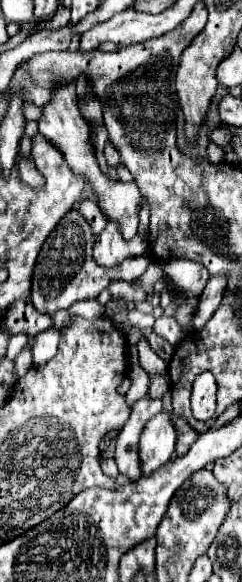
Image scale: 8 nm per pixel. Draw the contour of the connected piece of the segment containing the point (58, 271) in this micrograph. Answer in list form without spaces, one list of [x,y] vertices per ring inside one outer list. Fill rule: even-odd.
[[[70,209],[60,219],[56,229],[44,241],[36,267],[34,267],[30,299],[40,313],[52,315],[60,309],[68,309],[70,305],[74,305],[80,299],[96,299],[116,279],[124,279],[124,281],[138,279],[150,263],[146,257],[132,257],[132,259],[120,263],[118,267],[112,267],[112,269],[102,267],[92,257],[94,241],[96,241],[94,231],[78,209]]]

